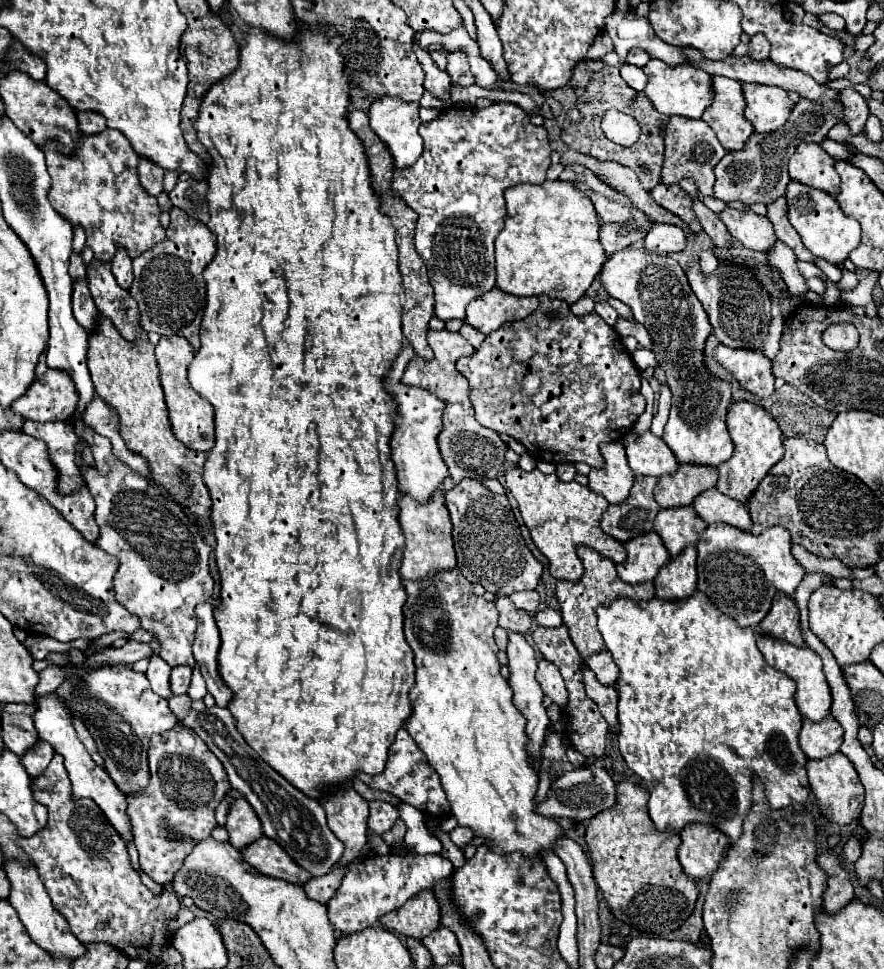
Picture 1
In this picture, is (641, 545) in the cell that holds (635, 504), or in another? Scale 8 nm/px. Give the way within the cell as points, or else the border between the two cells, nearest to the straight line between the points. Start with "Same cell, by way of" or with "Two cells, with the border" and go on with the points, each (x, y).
Two cells, with the border (624, 543), (628, 540), (636, 538), (636, 536), (646, 535), (653, 529)

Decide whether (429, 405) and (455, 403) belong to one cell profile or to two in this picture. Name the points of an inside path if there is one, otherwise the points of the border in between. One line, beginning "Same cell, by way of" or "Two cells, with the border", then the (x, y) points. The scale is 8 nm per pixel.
Two cells, with the border (402, 377), (402, 384), (423, 388), (438, 396), (440, 400), (443, 400), (445, 410), (443, 413), (443, 430), (438, 436), (439, 444)

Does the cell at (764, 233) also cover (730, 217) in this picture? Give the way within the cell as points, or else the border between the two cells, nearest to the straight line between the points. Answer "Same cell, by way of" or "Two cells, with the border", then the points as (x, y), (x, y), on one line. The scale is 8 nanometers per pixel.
Same cell, by way of (745, 227)

